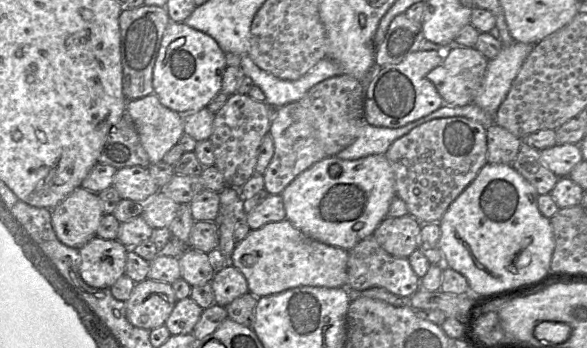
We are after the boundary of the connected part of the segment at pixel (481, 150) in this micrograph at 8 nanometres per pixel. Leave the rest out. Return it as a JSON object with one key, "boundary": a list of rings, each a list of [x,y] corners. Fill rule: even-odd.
{"boundary":[[[465,117],[433,119],[415,127],[391,144],[385,155],[394,174],[396,196],[407,205],[408,215],[421,224],[439,223],[452,202],[488,163],[486,128]]]}

